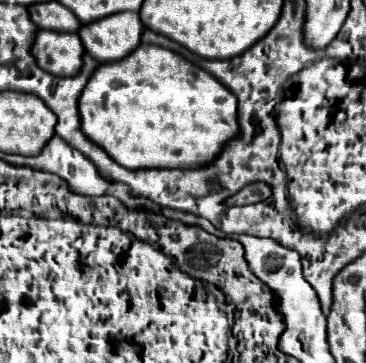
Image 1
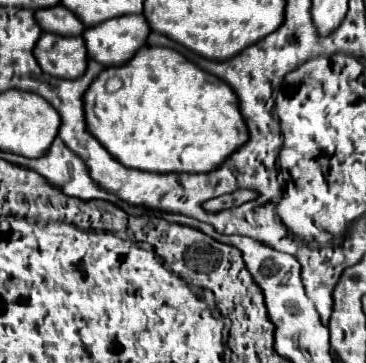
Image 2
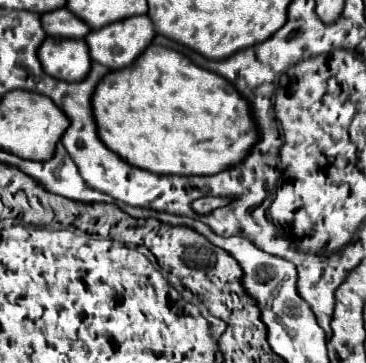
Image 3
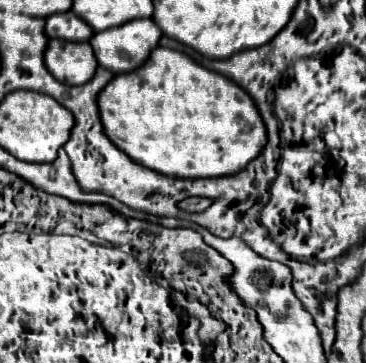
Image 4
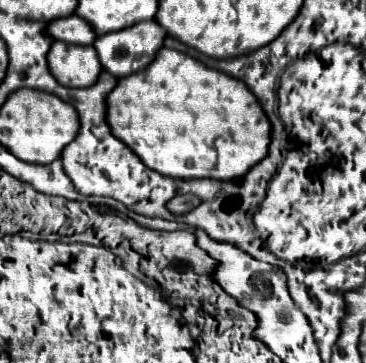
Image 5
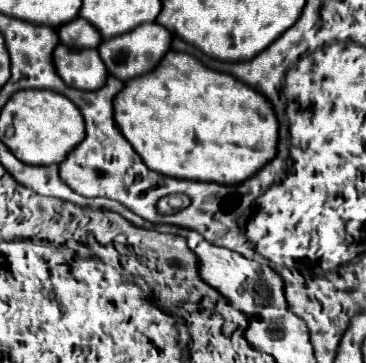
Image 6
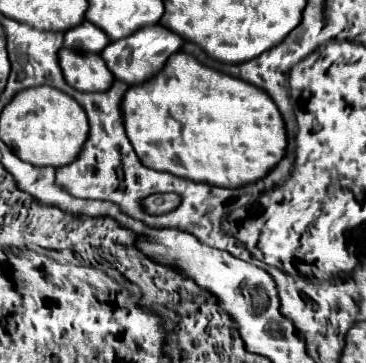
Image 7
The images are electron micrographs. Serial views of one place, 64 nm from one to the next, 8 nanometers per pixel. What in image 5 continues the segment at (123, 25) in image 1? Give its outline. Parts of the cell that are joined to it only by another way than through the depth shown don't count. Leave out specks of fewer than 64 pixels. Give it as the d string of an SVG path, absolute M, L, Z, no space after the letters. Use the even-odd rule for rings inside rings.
M146 20L136 24L134 28L124 28L124 32L114 32L112 36L98 36L94 48L96 52L100 52L100 64L104 66L104 70L112 72L112 76L116 78L124 78L148 68L148 64L152 64L152 60L156 58L158 50L164 46L164 38L166 30L156 20Z

